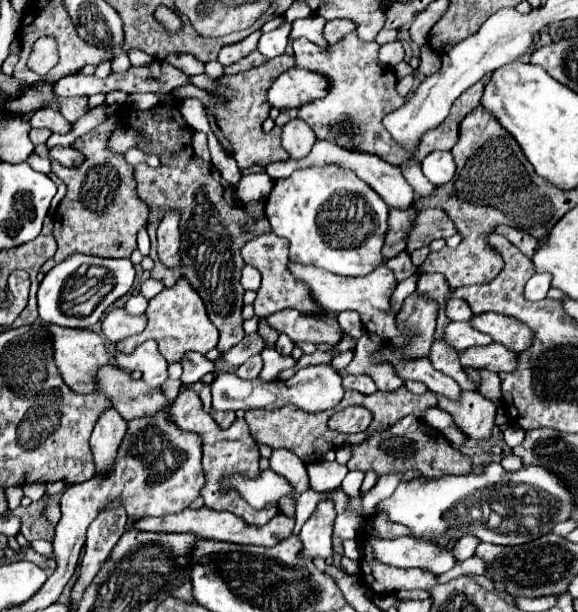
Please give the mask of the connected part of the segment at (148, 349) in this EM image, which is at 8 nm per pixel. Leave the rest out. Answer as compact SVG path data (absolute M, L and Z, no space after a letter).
M146 341L130 355L116 353L116 363L126 371L142 371L142 379L154 387L162 385L168 377L168 363L154 341Z

